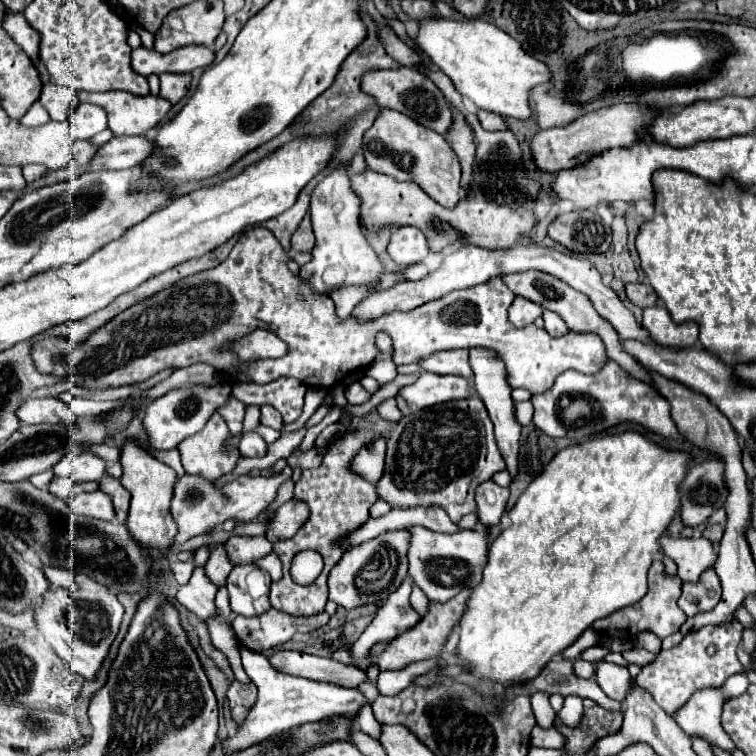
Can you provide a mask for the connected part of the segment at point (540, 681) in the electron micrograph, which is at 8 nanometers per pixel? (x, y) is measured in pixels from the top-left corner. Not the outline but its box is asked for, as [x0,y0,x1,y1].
[526,658,624,712]

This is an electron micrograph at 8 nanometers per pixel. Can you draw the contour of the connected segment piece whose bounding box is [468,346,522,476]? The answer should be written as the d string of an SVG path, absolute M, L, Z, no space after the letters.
M470 348L470 368L474 372L474 386L476 386L476 394L478 398L484 402L488 414L490 414L490 420L494 424L494 432L496 432L496 442L498 442L498 448L506 460L506 466L508 466L508 472L514 476L516 468L518 468L518 440L520 440L520 424L514 416L514 400L510 396L512 388L508 384L508 372L506 372L506 366L504 362L500 360L500 356L490 350L490 348Z

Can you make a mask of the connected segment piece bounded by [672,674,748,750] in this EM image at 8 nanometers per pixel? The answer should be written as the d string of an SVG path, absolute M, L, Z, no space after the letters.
M734 674L730 676L724 686L720 688L704 688L704 690L698 690L690 696L690 700L672 714L672 718L676 720L676 724L680 724L684 728L684 732L688 734L696 734L696 736L704 736L704 740L708 742L714 742L716 746L724 748L724 750L732 750L734 748L734 742L730 740L730 736L722 730L722 724L720 724L720 716L722 716L722 706L726 700L732 700L740 694L744 694L748 688L748 678L744 674Z

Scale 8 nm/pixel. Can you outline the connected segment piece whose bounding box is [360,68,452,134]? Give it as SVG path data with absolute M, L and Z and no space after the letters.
M392 68L392 70L370 70L362 76L362 92L370 94L380 106L392 108L396 112L404 112L412 120L416 118L418 124L424 124L426 128L446 134L446 128L450 126L450 108L444 98L444 94L436 88L436 84L424 76L422 72L414 68Z

